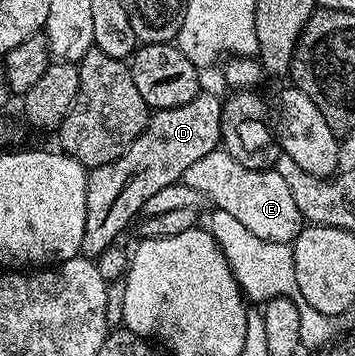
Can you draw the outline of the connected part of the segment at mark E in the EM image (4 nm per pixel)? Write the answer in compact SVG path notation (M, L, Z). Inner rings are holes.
M219 147L203 159L198 159L187 167L183 178L187 187L195 187L202 198L209 197L216 208L227 211L233 218L239 219L248 231L261 239L271 240L275 243L291 243L303 228L303 218L299 207L295 207L295 198L287 188L283 175L277 173L276 168L248 169L243 167L231 155Z

